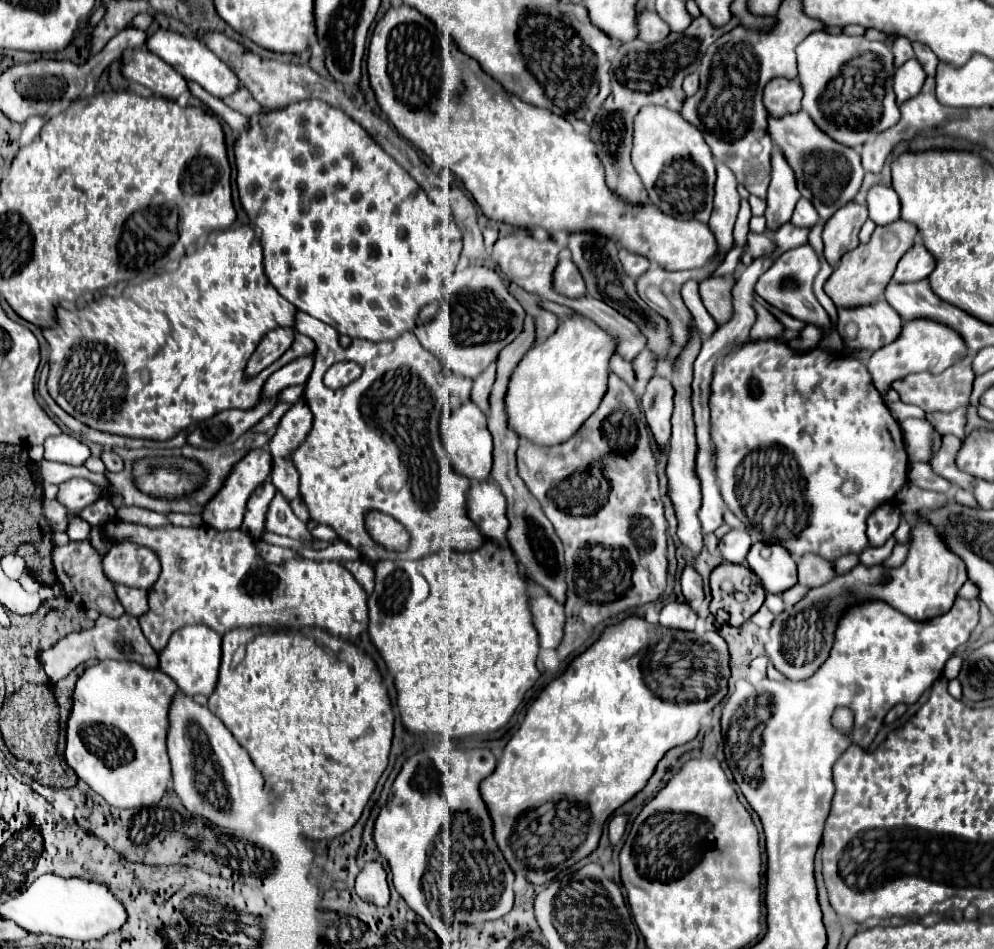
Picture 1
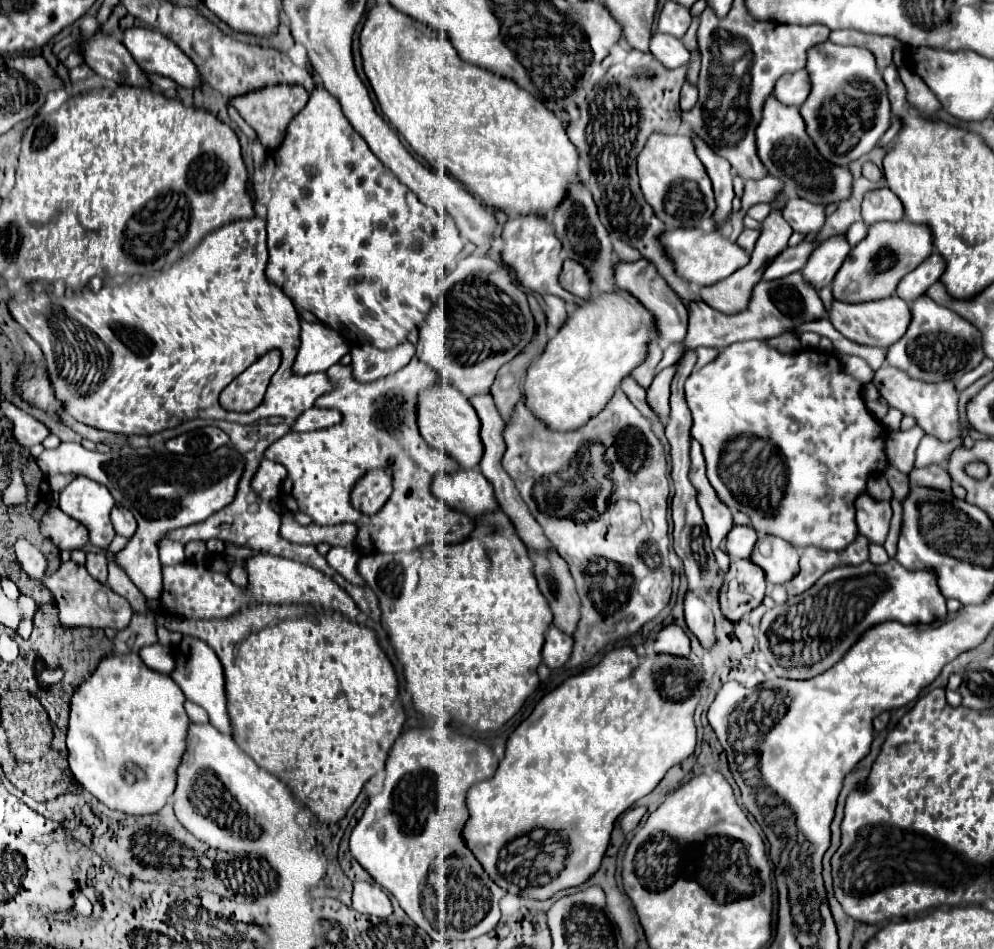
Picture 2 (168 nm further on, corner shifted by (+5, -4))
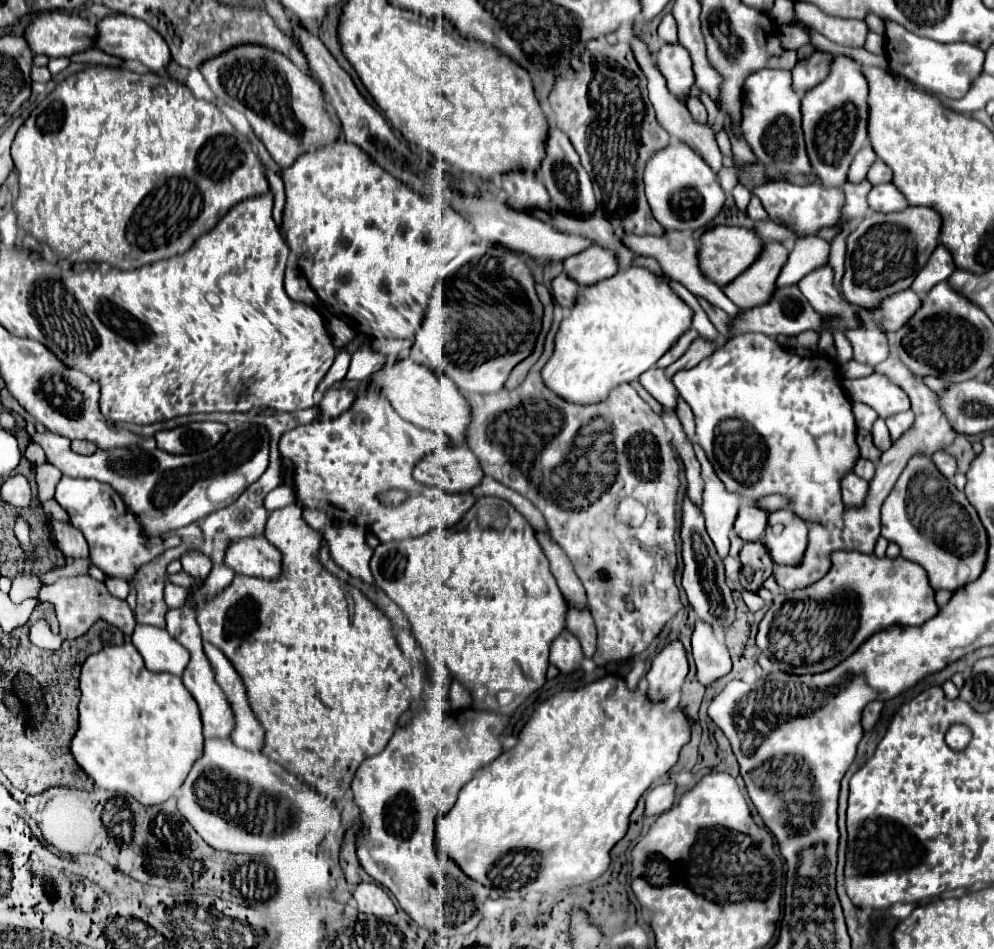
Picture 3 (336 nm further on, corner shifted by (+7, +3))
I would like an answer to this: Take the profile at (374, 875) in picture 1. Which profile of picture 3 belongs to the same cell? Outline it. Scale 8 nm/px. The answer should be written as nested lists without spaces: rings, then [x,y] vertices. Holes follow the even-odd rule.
[[[359,883],[353,891],[353,897],[357,899],[361,913],[369,913],[375,917],[391,917],[397,911],[387,891],[377,883]]]

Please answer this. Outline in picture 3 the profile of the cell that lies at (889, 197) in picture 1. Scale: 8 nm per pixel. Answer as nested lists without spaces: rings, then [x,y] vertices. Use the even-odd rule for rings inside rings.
[[[885,183],[885,185],[877,185],[871,189],[869,193],[869,207],[873,211],[881,211],[881,213],[891,213],[891,211],[903,211],[909,207],[905,195],[901,195],[901,191],[893,185],[893,183]]]

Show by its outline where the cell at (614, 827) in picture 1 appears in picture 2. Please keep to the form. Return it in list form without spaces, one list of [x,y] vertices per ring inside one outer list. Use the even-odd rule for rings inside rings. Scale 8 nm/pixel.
[[[631,808],[631,810],[627,810],[627,812],[623,814],[621,822],[619,822],[621,832],[623,832],[623,834],[629,834],[629,832],[639,824],[639,820],[643,818],[643,814],[645,814],[645,812],[647,812],[645,808]]]

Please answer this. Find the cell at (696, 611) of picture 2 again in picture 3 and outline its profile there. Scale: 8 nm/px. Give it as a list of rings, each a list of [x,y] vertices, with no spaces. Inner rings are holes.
[[[701,621],[695,623],[691,645],[693,645],[695,667],[697,667],[697,679],[705,687],[725,677],[731,671],[729,651],[719,639],[715,639],[713,629],[707,623]]]

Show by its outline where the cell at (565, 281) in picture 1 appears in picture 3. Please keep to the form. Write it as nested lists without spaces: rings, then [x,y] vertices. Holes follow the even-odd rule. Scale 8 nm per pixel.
[[[599,245],[589,247],[573,259],[565,259],[565,273],[575,279],[579,285],[593,285],[597,281],[609,279],[619,271],[619,259],[613,251],[607,251]]]

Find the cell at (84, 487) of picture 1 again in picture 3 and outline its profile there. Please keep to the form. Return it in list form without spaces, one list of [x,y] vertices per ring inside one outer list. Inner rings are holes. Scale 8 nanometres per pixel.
[[[63,475],[55,489],[55,501],[69,513],[69,523],[85,535],[93,563],[99,569],[103,569],[109,577],[127,579],[141,565],[153,561],[163,551],[182,543],[181,539],[177,539],[177,535],[169,537],[145,535],[141,521],[137,521],[137,517],[125,507],[117,491],[107,483],[99,483],[97,479],[73,479]]]

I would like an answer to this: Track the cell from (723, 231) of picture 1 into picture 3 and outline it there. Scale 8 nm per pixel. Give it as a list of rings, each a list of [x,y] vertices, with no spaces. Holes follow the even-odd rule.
[[[631,35],[631,37],[629,37],[629,45],[631,45],[631,49],[633,49],[633,55],[635,55],[635,61],[637,61],[639,69],[641,69],[643,75],[647,77],[649,99],[651,99],[651,103],[653,103],[653,107],[655,107],[655,115],[657,115],[659,125],[661,125],[669,135],[677,137],[677,141],[689,145],[689,147],[691,147],[699,157],[703,157],[703,161],[717,173],[717,171],[723,167],[723,163],[721,163],[723,155],[721,155],[721,151],[719,151],[719,147],[717,147],[717,143],[715,143],[715,127],[709,127],[709,125],[701,127],[701,125],[689,115],[689,109],[685,107],[685,103],[677,101],[677,99],[669,93],[669,89],[667,89],[667,85],[665,85],[665,77],[663,77],[661,71],[655,67],[653,59],[651,59],[651,53],[649,53],[649,47],[647,47],[647,43],[645,43],[639,35]]]

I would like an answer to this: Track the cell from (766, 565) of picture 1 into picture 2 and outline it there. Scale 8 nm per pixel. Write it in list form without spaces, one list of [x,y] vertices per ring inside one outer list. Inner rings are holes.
[[[771,538],[769,542],[773,548],[771,556],[765,558],[755,548],[751,554],[751,562],[765,572],[769,584],[785,584],[799,572],[797,548],[791,548],[789,542],[783,542],[781,538]]]

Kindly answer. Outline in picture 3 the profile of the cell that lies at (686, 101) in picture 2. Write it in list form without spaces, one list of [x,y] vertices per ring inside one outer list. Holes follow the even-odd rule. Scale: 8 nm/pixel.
[[[691,97],[687,101],[687,107],[689,107],[689,111],[691,111],[691,115],[693,115],[693,119],[697,123],[707,123],[707,111],[705,111],[705,107],[703,107],[703,103],[699,99]]]

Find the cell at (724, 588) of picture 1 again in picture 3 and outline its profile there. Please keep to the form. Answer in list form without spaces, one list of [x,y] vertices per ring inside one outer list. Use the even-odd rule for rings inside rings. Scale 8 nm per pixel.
[[[761,541],[745,543],[741,549],[741,563],[743,563],[743,587],[757,591],[763,581],[773,573],[773,559],[767,547]]]

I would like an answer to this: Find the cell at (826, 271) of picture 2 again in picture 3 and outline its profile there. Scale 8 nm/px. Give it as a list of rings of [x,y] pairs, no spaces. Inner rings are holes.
[[[821,267],[821,271],[813,271],[813,275],[807,275],[799,283],[801,293],[807,297],[809,305],[831,325],[833,337],[835,337],[835,349],[841,363],[853,359],[853,349],[849,339],[845,337],[845,331],[849,329],[861,329],[865,327],[859,319],[853,305],[849,305],[839,289],[833,285],[833,269]]]

